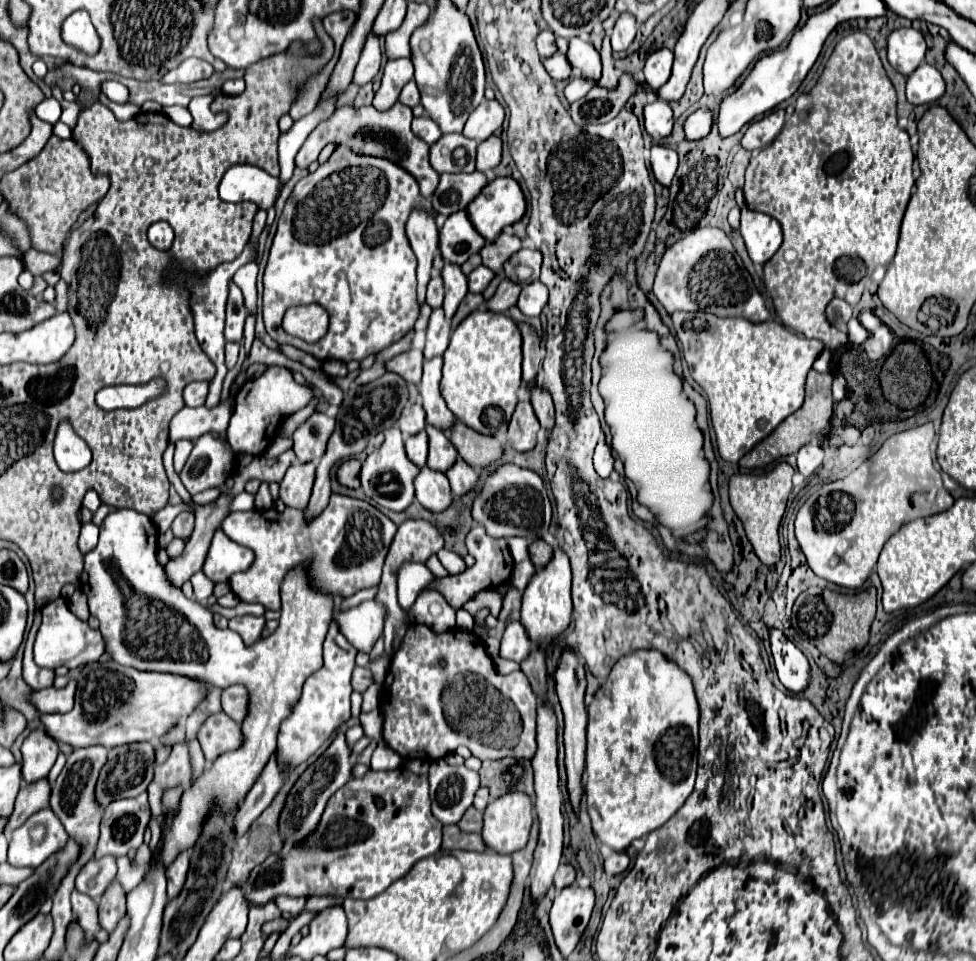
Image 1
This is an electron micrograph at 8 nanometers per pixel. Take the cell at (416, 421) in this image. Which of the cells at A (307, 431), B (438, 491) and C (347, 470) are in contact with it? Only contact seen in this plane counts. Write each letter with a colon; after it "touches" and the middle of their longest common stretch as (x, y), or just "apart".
A: apart
B: apart
C: apart

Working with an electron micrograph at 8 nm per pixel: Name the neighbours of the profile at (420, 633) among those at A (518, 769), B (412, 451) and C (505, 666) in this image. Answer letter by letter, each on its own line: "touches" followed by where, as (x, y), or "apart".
A: touches (506, 757)
B: apart
C: touches (502, 673)

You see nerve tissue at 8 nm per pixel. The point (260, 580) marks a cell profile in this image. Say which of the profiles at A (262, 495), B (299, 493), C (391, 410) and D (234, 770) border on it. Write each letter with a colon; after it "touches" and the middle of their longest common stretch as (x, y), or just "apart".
A: touches (263, 510)
B: touches (294, 508)
C: touches (322, 511)
D: touches (310, 582)

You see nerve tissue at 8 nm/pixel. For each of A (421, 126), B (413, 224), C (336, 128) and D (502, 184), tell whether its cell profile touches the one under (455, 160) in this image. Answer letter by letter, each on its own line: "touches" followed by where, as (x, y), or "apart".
A: touches (437, 140)
B: apart
C: touches (429, 161)
D: apart

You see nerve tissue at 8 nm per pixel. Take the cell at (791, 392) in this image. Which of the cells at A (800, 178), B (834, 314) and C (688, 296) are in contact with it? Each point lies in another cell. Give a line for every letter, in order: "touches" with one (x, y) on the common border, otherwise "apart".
A: touches (807, 337)
B: apart
C: touches (722, 316)

